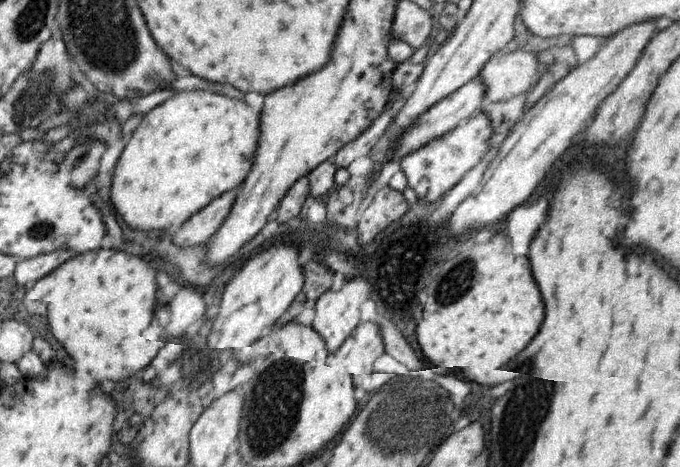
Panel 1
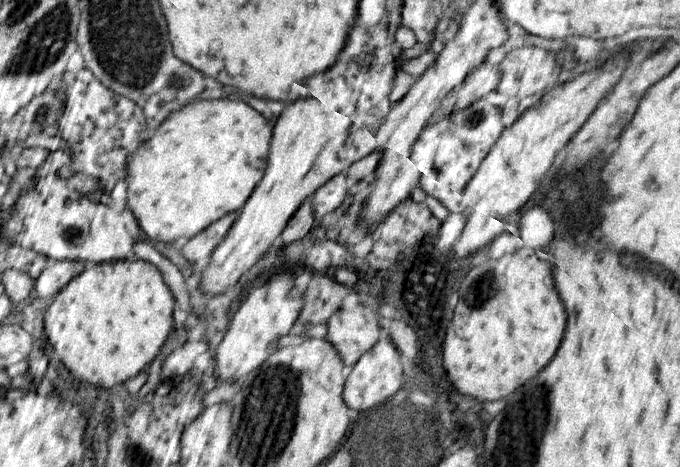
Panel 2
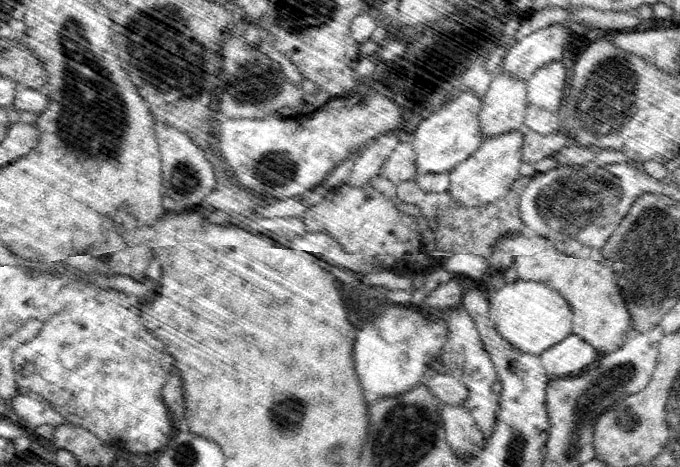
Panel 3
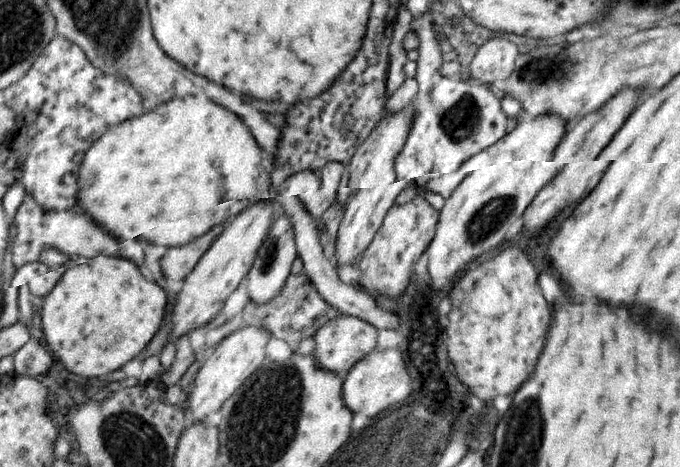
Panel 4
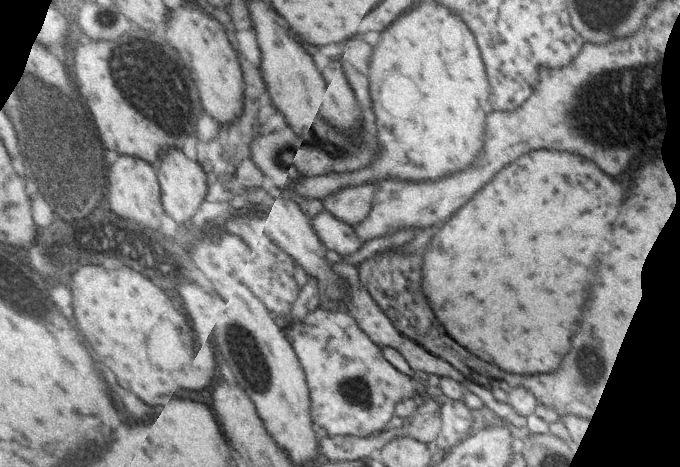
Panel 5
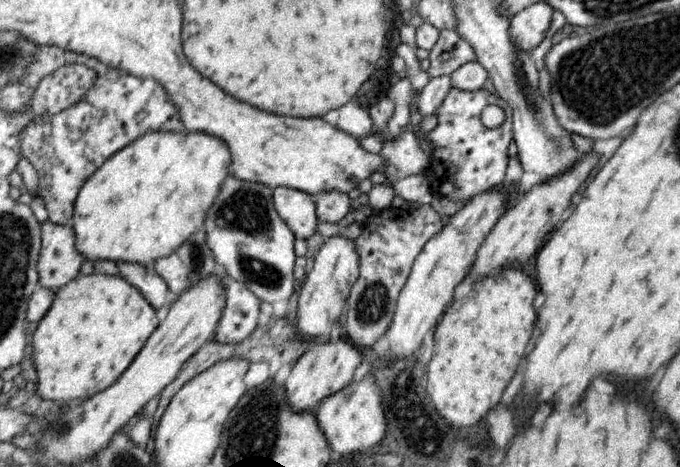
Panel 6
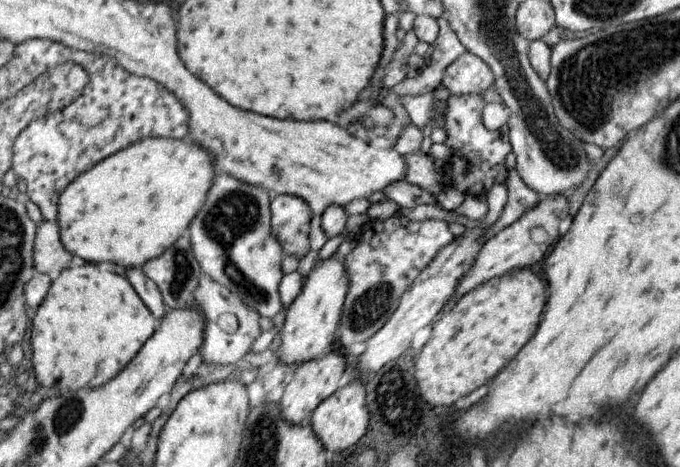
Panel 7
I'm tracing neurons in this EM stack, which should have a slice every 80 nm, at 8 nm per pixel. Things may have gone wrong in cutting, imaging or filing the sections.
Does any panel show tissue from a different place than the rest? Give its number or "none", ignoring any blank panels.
3

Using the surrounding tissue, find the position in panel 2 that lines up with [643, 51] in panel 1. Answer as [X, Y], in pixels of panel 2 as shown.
[644, 57]

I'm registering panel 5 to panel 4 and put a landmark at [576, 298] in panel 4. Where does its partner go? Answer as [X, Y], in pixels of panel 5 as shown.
[136, 436]

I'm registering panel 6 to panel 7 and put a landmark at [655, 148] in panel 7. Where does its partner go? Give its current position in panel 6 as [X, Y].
[658, 143]

